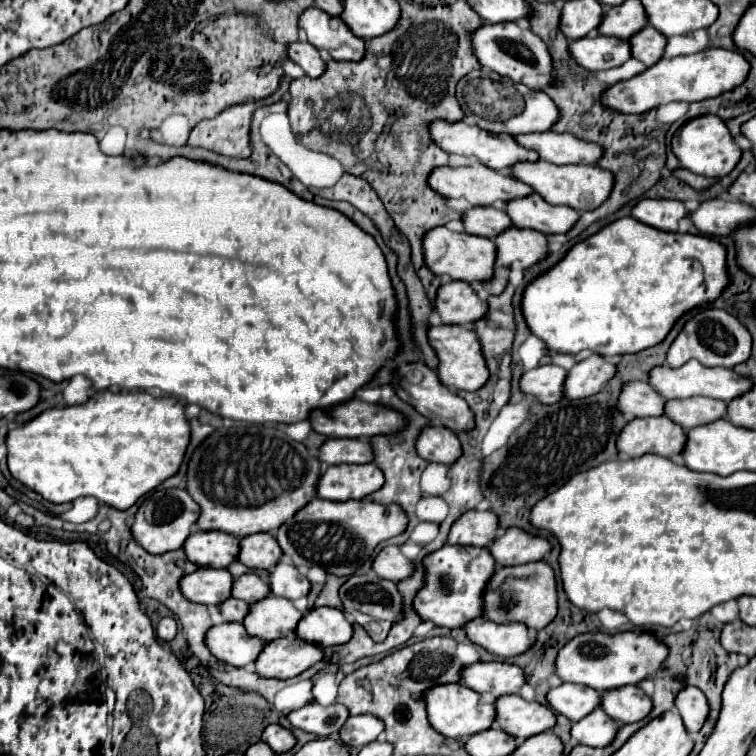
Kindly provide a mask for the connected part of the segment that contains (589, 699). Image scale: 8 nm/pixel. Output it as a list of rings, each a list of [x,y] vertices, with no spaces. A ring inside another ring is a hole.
[[[560,684],[548,690],[546,700],[554,712],[576,722],[600,704],[600,692],[582,684]]]

